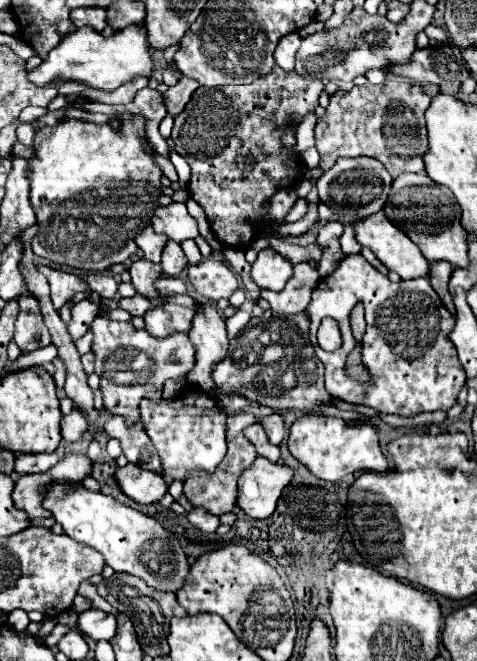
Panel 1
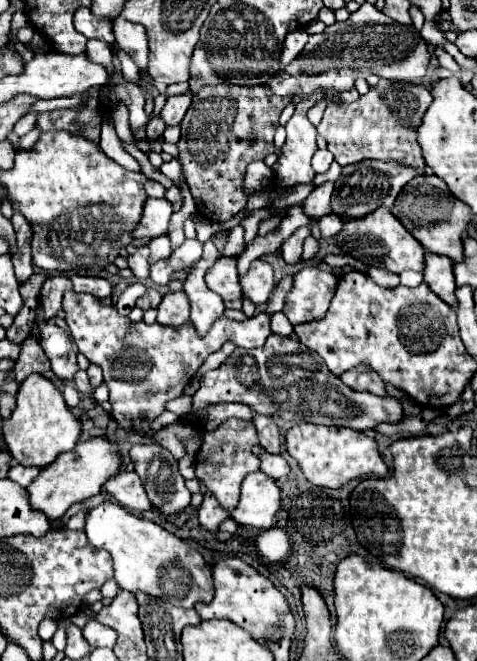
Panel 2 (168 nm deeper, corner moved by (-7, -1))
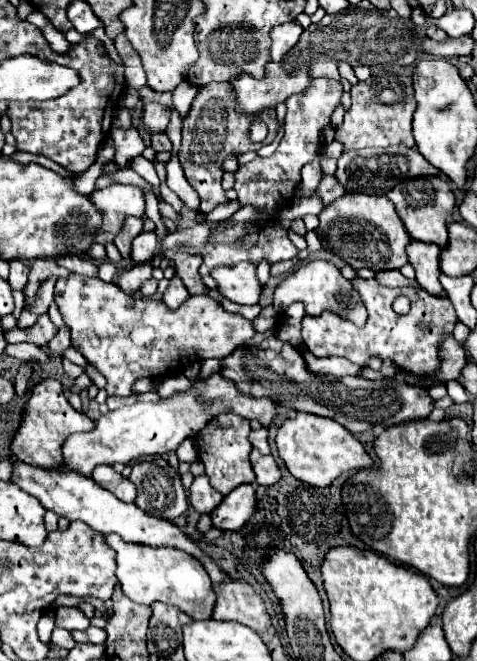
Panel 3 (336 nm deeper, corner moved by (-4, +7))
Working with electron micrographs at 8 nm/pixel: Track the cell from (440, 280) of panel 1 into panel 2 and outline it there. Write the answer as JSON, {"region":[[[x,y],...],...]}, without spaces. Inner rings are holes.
{"region":[[[425,253],[425,271],[423,277],[431,291],[435,291],[447,305],[457,307],[455,297],[455,279],[453,279],[453,261],[441,255]]]}

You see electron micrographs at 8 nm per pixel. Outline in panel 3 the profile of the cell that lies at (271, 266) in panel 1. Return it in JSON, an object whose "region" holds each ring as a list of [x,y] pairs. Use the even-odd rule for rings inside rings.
{"region":[[[252,263],[220,265],[212,269],[212,277],[222,297],[238,305],[256,305],[262,285],[256,279],[256,267]]]}

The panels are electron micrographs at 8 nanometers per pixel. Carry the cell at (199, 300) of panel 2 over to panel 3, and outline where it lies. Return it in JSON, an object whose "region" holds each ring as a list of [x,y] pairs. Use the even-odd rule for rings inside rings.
{"region":[[[168,249],[166,257],[174,263],[178,277],[182,279],[182,283],[186,285],[186,289],[190,291],[190,295],[198,295],[198,293],[208,293],[208,287],[202,283],[198,267],[200,267],[200,257],[196,255],[188,255],[182,249]]]}

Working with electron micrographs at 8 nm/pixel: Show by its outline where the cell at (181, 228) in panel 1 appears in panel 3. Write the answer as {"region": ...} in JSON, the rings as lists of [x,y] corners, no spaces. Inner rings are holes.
{"region":[[[110,185],[102,191],[92,191],[90,201],[96,205],[98,213],[102,215],[102,225],[94,231],[96,243],[114,241],[116,231],[120,231],[120,223],[124,217],[142,217],[144,215],[144,195],[140,187],[134,185]]]}

